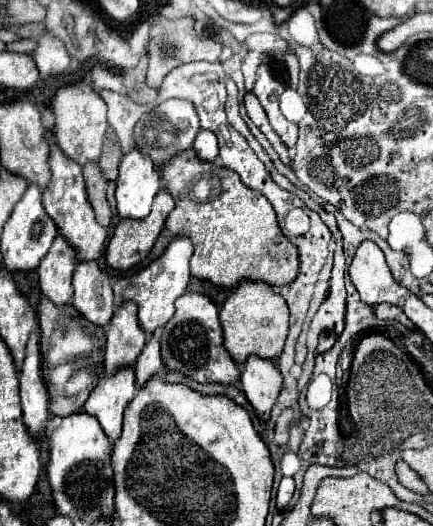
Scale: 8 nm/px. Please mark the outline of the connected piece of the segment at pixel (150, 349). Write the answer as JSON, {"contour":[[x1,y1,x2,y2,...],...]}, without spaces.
{"contour":[[151,336,151,340,147,340,141,356,135,362,137,386,143,386,153,374,157,374,161,364,163,362,161,362,161,352,159,352,159,340,155,336]]}

